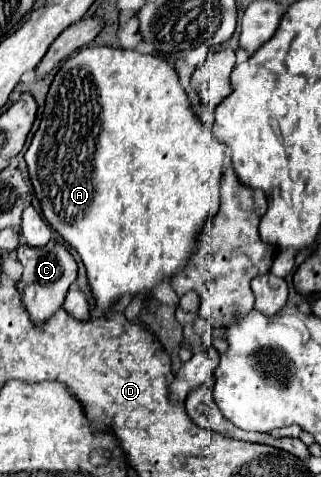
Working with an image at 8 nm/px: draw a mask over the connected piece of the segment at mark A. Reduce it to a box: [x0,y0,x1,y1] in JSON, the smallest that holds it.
[25,46,227,310]

